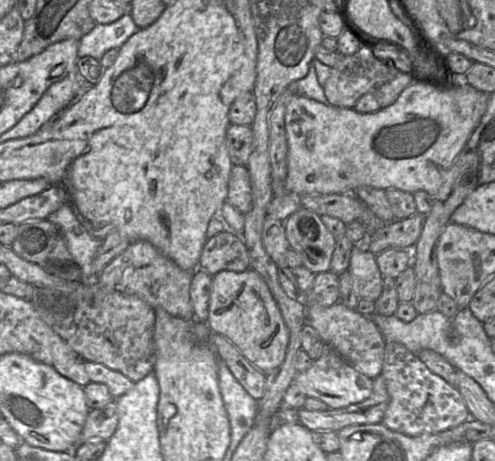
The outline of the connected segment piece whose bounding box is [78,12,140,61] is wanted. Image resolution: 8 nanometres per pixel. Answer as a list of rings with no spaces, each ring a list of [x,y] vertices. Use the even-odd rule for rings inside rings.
[[[128,12],[112,23],[96,24],[79,40],[78,56],[91,56],[100,61],[108,50],[120,49],[139,30]]]

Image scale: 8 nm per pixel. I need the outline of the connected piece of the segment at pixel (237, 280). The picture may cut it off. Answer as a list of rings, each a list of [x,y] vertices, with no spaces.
[[[253,269],[242,272],[223,270],[212,276],[207,325],[233,343],[244,357],[265,374],[282,364],[289,344],[289,329],[265,280]]]

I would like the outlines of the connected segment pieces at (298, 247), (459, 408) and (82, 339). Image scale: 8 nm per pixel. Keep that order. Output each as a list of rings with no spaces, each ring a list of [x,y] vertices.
[[[301,207],[285,220],[284,226],[290,248],[300,255],[308,270],[314,274],[330,270],[336,239],[317,213]]]
[[[386,342],[381,375],[389,394],[389,404],[381,423],[395,432],[415,437],[422,434],[443,432],[470,418],[469,411],[458,389],[431,372],[419,357],[397,342]]]
[[[99,283],[80,284],[74,292],[34,286],[30,302],[40,317],[85,361],[102,363],[134,382],[154,369],[154,309],[133,294]]]

